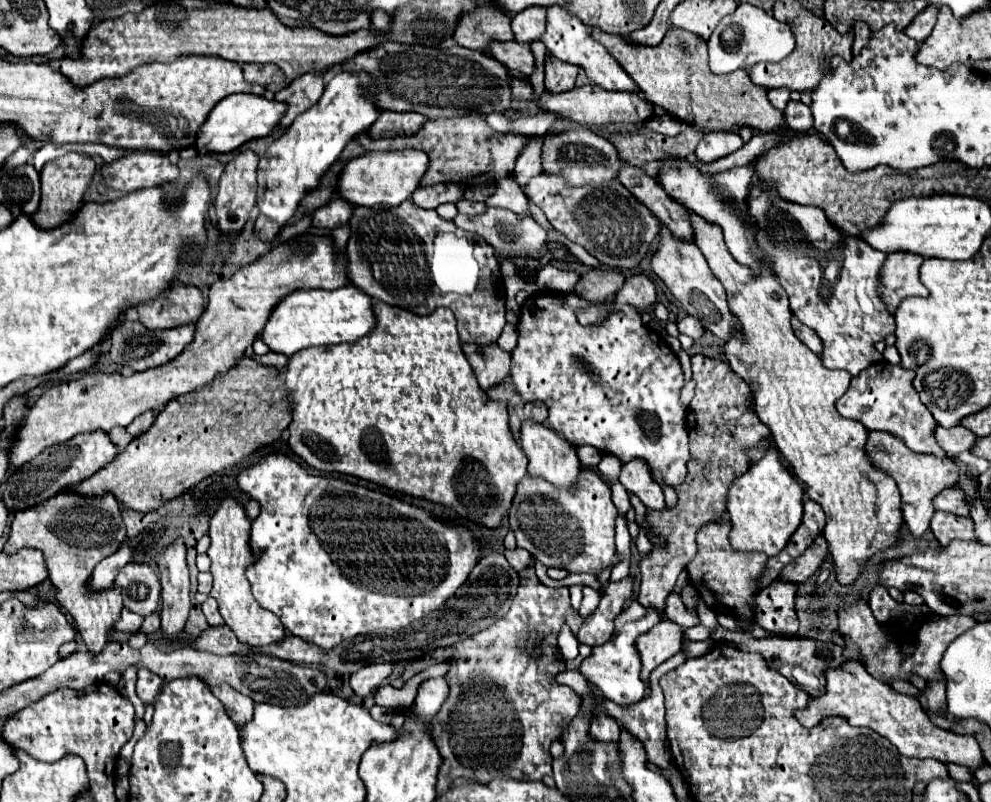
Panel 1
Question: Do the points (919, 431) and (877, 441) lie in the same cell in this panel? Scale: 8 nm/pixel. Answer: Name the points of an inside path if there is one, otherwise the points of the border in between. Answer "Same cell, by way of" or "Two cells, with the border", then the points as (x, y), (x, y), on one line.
Two cells, with the border (868, 430), (890, 433), (897, 437), (897, 439), (901, 439), (915, 453), (934, 455), (939, 459), (948, 459)

